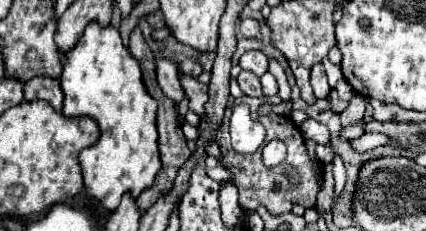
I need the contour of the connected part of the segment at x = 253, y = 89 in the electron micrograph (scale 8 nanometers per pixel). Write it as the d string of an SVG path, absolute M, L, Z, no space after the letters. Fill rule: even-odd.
M242 71L238 75L238 83L244 95L248 97L262 97L262 89L260 89L260 79L256 75L252 75L250 71Z

